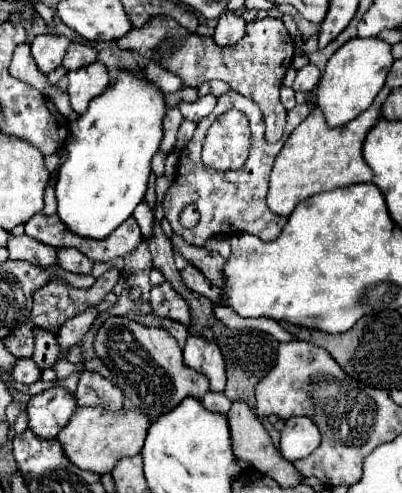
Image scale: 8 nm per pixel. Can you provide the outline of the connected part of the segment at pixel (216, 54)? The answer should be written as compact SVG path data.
M153 16L149 22L145 22L145 26L131 28L131 32L127 32L123 38L117 38L115 44L121 50L137 50L149 60L161 62L167 70L173 70L175 74L179 74L179 78L187 86L193 86L193 88L197 88L199 84L207 80L215 80L215 78L225 80L235 92L249 96L261 108L265 124L267 124L265 140L275 142L277 138L281 138L287 110L283 108L279 100L279 88L294 58L295 46L279 18L265 18L265 20L249 22L247 34L245 38L241 38L241 42L237 42L237 46L221 48L213 42L213 38L187 32L173 18Z

